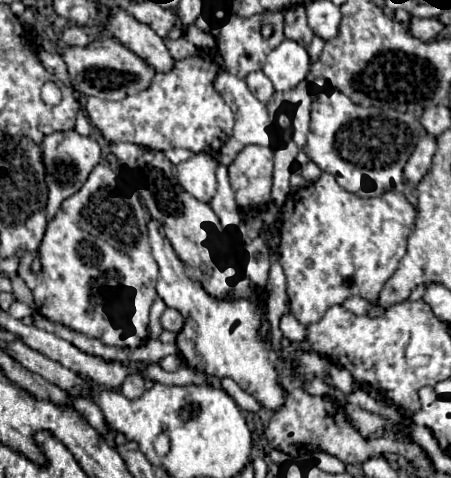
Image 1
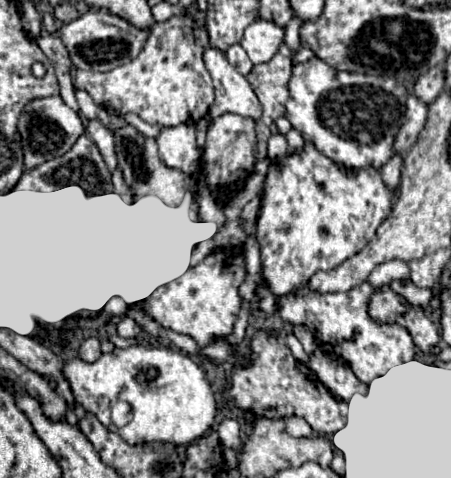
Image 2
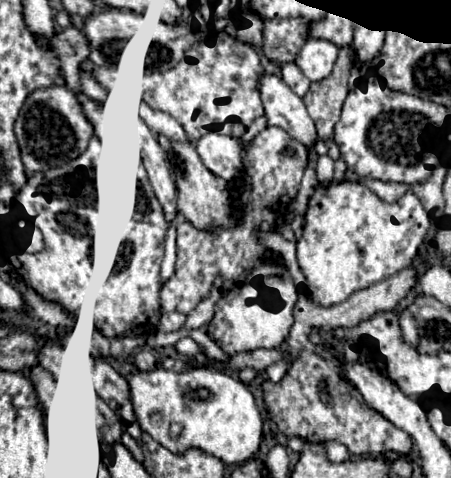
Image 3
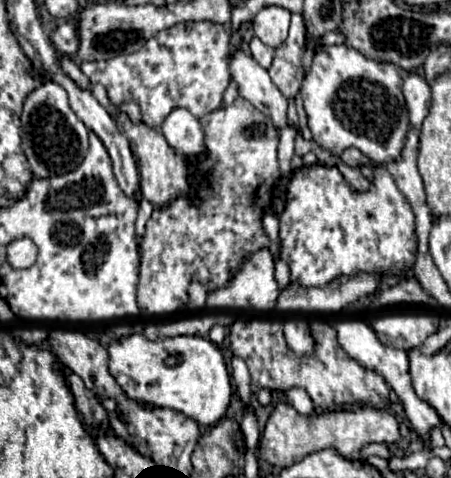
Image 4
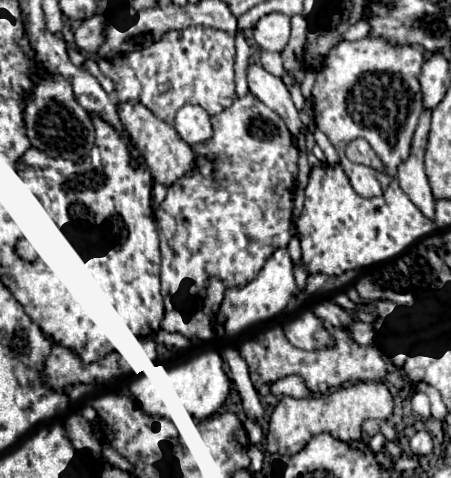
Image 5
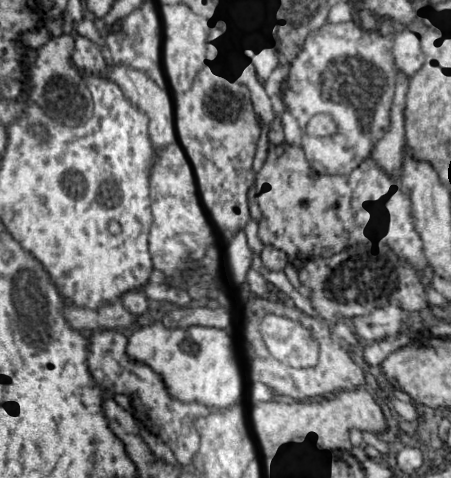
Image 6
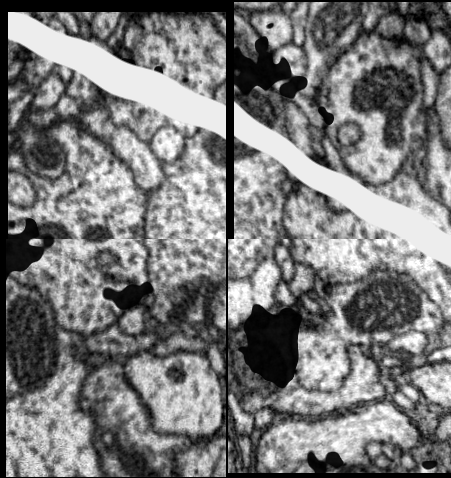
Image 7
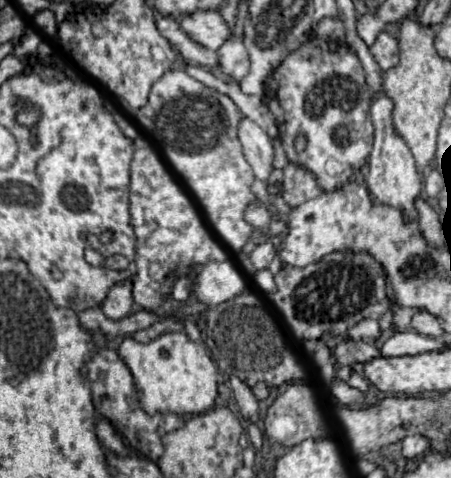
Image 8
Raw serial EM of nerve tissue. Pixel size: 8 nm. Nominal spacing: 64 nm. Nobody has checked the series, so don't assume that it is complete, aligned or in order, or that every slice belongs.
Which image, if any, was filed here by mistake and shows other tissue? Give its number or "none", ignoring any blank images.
none

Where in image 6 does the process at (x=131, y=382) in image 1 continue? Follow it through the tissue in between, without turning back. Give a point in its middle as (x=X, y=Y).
(x=136, y=301)

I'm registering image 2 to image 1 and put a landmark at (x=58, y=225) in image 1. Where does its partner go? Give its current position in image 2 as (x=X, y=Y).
(x=34, y=184)

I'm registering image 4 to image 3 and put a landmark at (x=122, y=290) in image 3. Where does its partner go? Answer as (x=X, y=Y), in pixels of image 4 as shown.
(x=96, y=301)

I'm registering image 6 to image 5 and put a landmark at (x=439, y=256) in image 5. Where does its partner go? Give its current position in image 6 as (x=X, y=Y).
(x=409, y=259)

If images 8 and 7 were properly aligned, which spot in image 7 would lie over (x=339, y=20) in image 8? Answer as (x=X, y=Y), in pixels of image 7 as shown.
(x=394, y=17)

